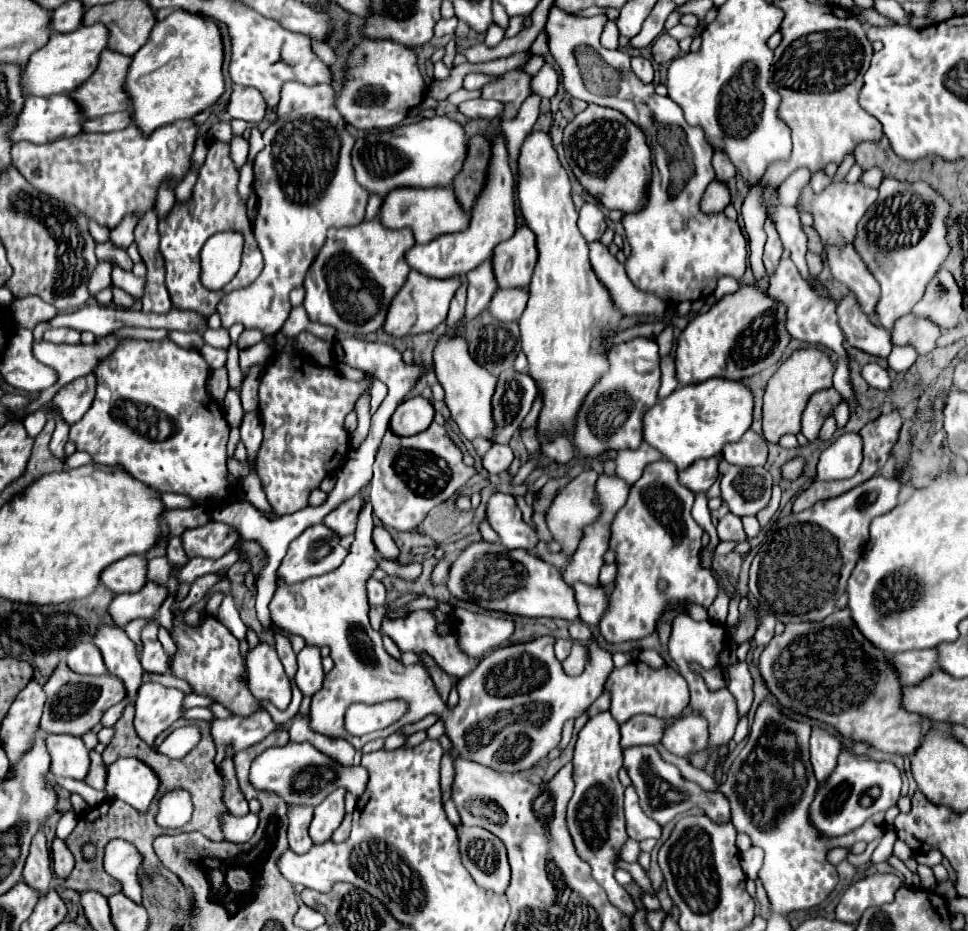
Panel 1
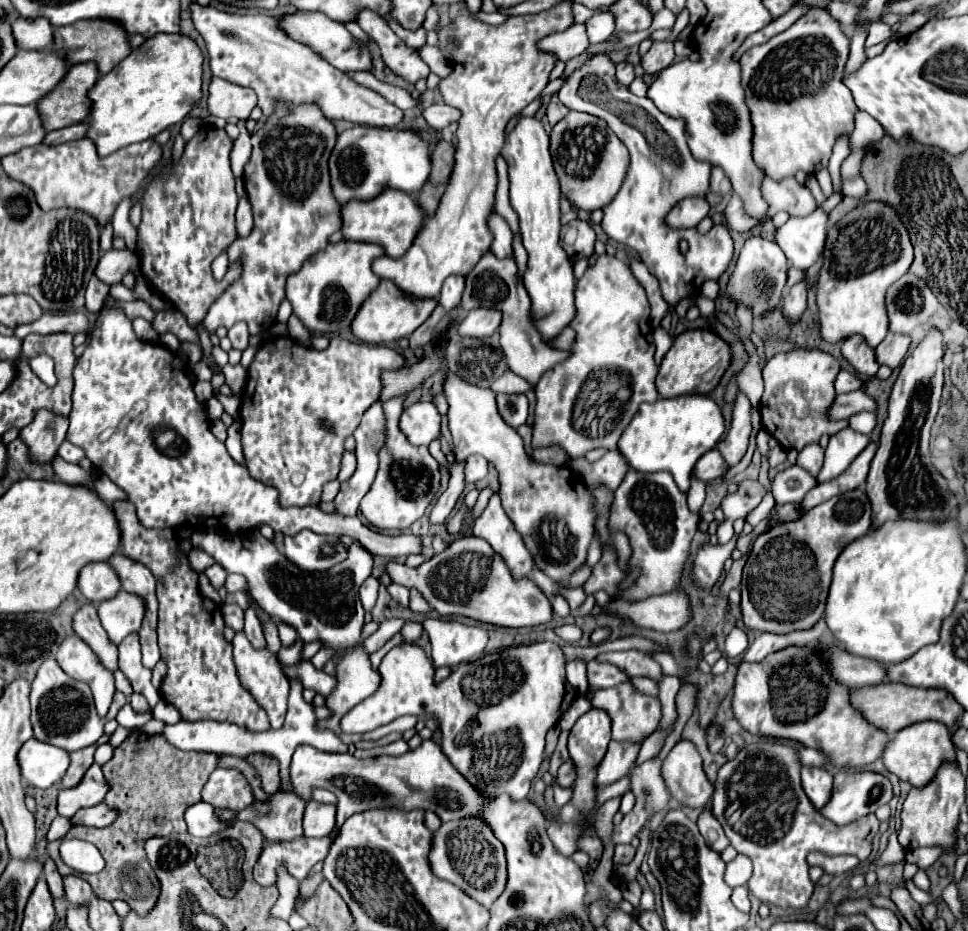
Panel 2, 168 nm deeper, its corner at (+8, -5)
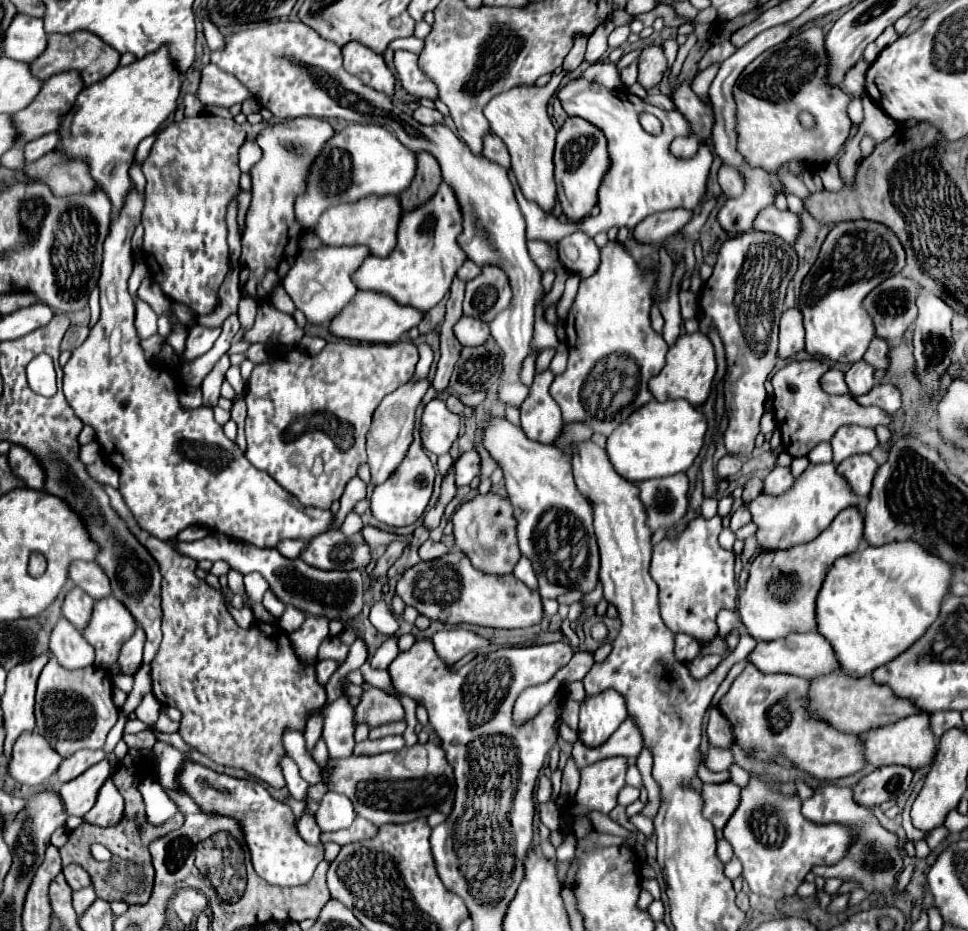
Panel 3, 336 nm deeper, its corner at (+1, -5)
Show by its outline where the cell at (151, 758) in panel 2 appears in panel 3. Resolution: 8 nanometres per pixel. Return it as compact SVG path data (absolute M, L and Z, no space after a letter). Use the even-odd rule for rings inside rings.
M121 767L113 775L113 781L115 781L115 787L119 789L119 793L125 797L123 819L113 827L97 827L97 825L91 825L91 823L83 823L81 827L71 831L69 841L59 849L63 865L69 865L69 863L81 865L91 875L91 881L93 881L95 891L97 891L97 897L101 897L101 899L105 899L109 903L111 901L125 901L129 905L147 903L147 899L151 895L151 889L153 889L153 877L155 877L147 845L151 841L163 837L167 831L175 831L175 829L179 829L183 825L183 815L175 815L175 817L171 817L171 821L165 821L159 827L153 827L153 825L147 823L145 803L143 803L143 797L139 793L139 789L137 789L137 785L143 779L145 779L143 775L129 773L125 767ZM91 843L105 845L113 853L111 861L97 863L89 853Z

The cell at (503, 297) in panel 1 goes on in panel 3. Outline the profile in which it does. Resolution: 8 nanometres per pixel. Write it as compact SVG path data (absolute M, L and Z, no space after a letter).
M461 317L455 323L453 333L455 333L455 337L459 339L459 343L463 347L477 347L483 341L487 341L487 337L489 337L489 325L483 323L483 321L479 321L479 319L473 319L473 317Z

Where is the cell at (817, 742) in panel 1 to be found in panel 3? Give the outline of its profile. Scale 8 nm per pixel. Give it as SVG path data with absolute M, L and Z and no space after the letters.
M827 785L815 791L815 795L807 801L803 801L801 813L805 819L819 823L819 825L829 825L829 823L841 823L847 825L847 829L853 835L853 843L849 845L847 853L831 867L813 867L811 871L823 879L839 877L843 881L855 881L859 883L867 893L881 893L889 897L893 893L893 887L897 883L899 873L903 871L903 859L905 853L899 847L899 837L887 829L883 829L873 815L869 807L859 805L853 799L853 791L847 787L835 787Z

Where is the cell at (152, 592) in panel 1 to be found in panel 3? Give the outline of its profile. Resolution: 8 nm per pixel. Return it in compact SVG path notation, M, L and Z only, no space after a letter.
M115 597L99 599L93 605L93 613L81 635L95 649L95 665L109 669L117 663L119 649L123 641L131 637L131 631L137 629L135 619Z

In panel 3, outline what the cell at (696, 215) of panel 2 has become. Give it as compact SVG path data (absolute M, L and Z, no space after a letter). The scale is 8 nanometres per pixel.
M673 209L645 217L635 229L633 239L637 243L663 243L667 237L675 235L691 217L691 211Z

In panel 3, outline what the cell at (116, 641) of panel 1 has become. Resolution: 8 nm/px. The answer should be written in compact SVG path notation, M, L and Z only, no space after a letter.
M73 587L61 605L63 617L69 619L77 629L83 629L83 625L87 625L87 617L91 615L91 605L93 605L93 597L89 597L87 593L83 593L83 589Z

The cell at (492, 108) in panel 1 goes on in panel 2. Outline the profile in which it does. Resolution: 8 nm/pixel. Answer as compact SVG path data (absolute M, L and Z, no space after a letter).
M438 103L438 105L430 105L424 109L424 119L436 127L436 129L444 129L450 123L456 123L460 119L460 111L456 107L450 107L446 103Z

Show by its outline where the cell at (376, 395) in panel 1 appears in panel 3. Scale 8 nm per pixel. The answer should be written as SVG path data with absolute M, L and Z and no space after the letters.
M417 379L417 381L409 381L403 387L399 387L397 391L393 391L391 395L387 395L381 405L377 407L375 415L373 415L373 425L371 431L367 435L367 455L369 455L369 469L371 469L371 483L379 485L385 481L385 473L393 473L399 463L403 461L403 457L407 455L409 445L413 443L413 429L415 429L415 409L421 403L427 387L429 387L429 379Z

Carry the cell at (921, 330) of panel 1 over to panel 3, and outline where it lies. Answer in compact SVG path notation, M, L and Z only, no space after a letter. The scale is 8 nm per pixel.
M875 337L875 341L871 341L867 353L863 355L863 361L869 363L873 369L887 369L887 349L889 349L889 343Z

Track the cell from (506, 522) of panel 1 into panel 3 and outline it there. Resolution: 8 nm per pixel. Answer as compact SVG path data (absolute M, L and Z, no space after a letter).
M521 557L519 559L519 563L515 565L515 571L513 571L513 575L517 577L517 579L521 579L527 587L531 587L531 589L537 589L537 581L535 581L535 573L533 573L533 569L531 569L531 561L527 561L527 557Z

